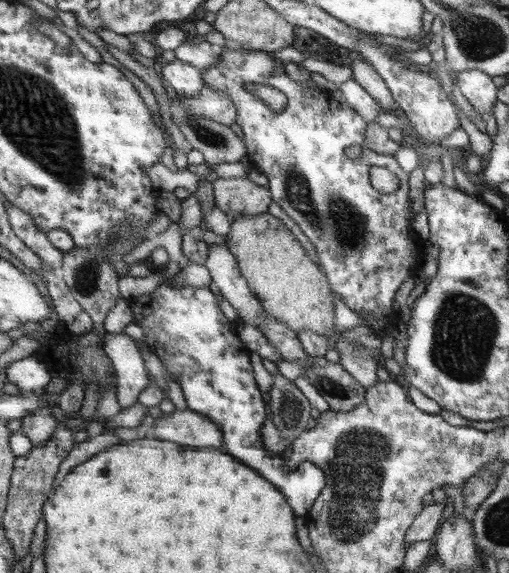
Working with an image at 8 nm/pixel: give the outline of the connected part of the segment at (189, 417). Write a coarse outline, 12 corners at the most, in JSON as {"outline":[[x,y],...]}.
{"outline":[[175,409],[156,418],[150,436],[195,448],[219,448],[219,426]]}

